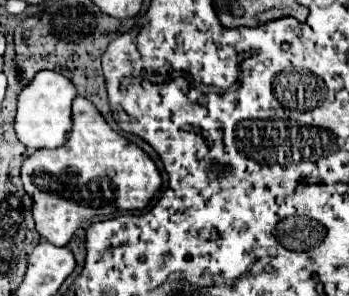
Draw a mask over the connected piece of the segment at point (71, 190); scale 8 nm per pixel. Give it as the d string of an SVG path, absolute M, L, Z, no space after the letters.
M77 96L73 100L71 114L73 128L69 140L55 150L35 150L31 156L25 158L21 166L23 188L33 198L35 230L41 234L41 238L55 246L65 246L71 240L73 232L81 226L81 222L101 216L113 216L115 206L119 212L143 210L151 202L155 192L161 188L161 174L155 162L137 144L125 140L121 134L111 130L111 126L103 120L95 106L87 102L87 98Z

